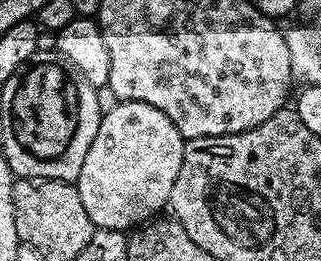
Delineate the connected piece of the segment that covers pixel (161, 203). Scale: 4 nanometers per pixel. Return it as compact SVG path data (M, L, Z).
M121 101L112 111L104 113L97 137L93 137L93 145L89 145L85 165L81 165L77 180L85 213L89 213L89 221L93 221L95 228L127 233L156 218L162 212L159 210L162 207L164 210L170 204L173 181L177 181L177 173L181 173L184 142L182 133L173 121L144 102Z

